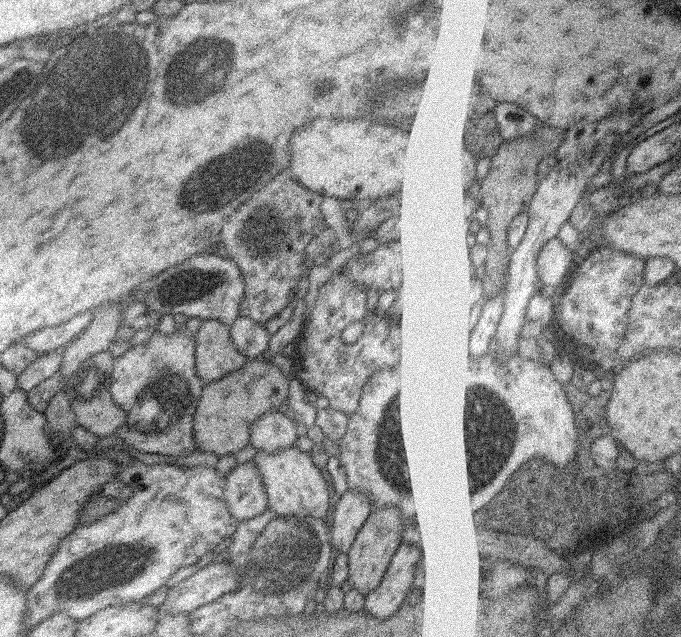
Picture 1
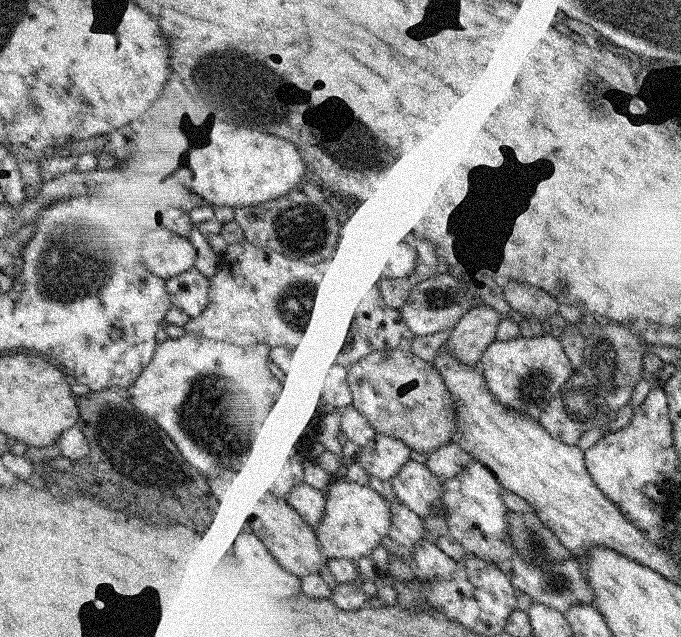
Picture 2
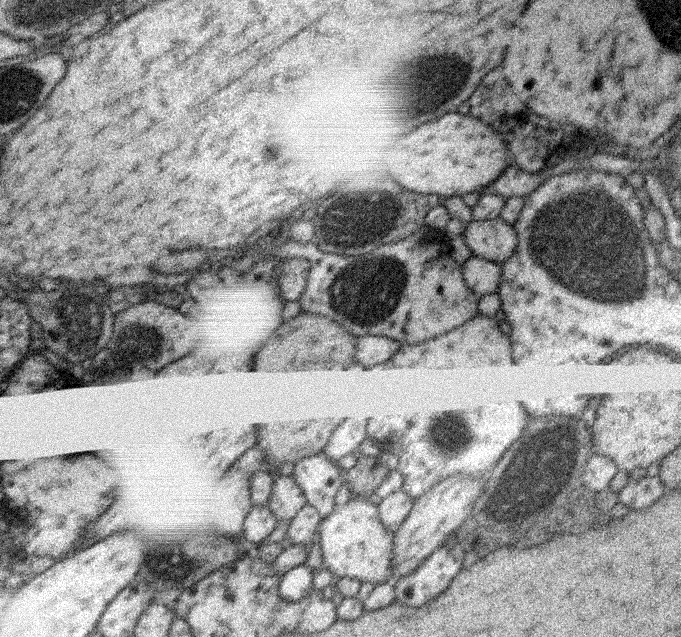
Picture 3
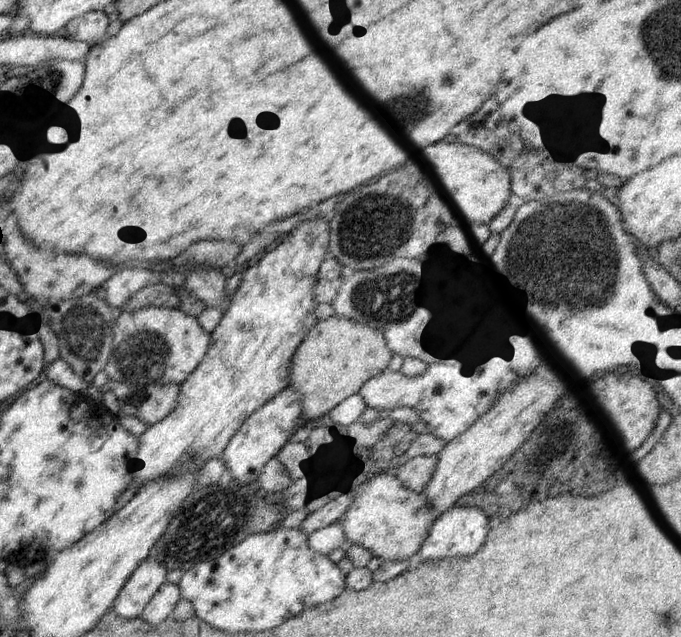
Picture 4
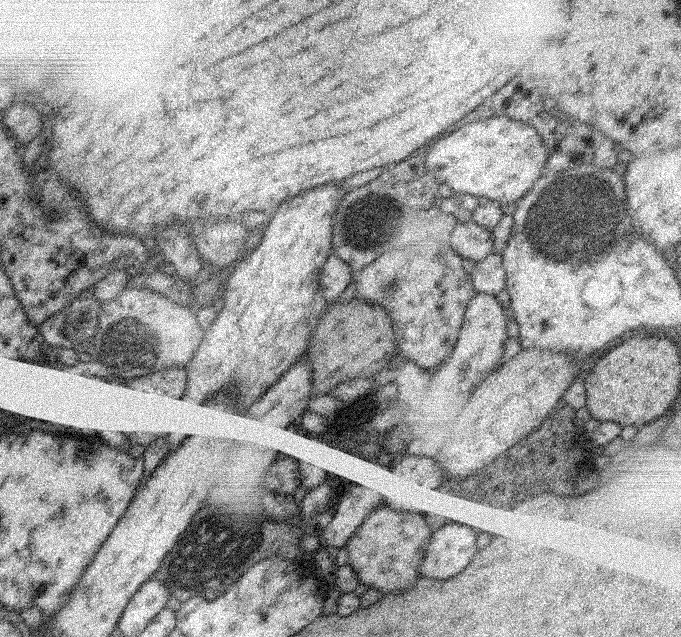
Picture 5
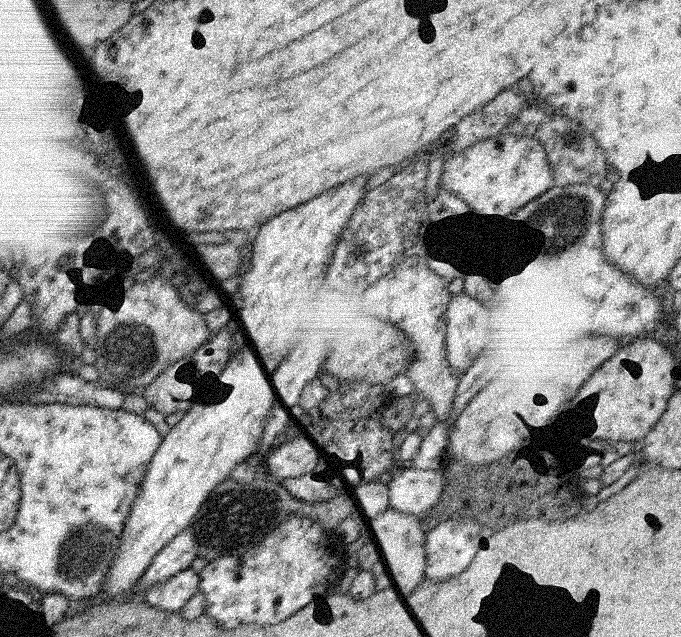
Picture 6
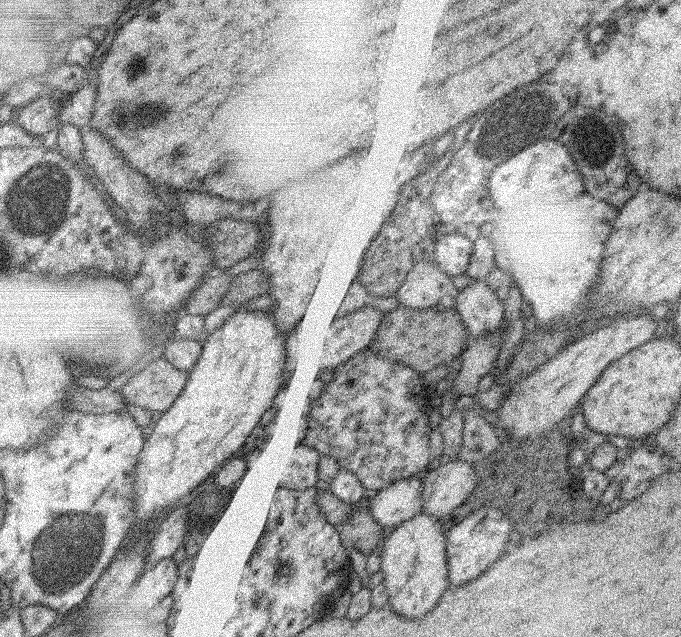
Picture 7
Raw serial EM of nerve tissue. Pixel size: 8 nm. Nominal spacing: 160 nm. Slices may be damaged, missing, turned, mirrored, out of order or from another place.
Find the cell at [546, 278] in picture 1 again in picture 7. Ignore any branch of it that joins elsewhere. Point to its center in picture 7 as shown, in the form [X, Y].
[453, 253]

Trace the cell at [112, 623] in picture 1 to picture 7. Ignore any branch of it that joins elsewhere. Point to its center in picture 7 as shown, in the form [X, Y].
[155, 586]

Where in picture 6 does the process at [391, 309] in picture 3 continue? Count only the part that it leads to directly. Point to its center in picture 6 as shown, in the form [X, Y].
[412, 297]

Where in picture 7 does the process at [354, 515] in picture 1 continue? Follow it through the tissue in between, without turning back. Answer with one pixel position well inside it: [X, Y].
[443, 492]

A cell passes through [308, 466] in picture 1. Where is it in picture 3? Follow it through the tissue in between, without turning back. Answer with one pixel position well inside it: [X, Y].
[354, 544]

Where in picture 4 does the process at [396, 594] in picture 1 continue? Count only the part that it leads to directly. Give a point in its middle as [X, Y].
[460, 532]

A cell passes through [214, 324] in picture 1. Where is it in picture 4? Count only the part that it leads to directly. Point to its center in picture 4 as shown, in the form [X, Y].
[209, 285]

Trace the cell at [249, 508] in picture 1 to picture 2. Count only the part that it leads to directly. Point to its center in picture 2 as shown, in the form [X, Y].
[416, 487]

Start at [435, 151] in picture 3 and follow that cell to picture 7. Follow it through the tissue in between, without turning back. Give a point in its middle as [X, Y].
[543, 176]

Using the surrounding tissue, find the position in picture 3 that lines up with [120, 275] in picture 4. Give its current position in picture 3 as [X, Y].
[111, 267]

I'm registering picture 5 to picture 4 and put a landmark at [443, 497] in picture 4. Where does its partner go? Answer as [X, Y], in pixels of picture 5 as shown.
[423, 519]

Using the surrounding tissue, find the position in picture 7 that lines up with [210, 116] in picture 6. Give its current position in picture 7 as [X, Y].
[223, 103]

